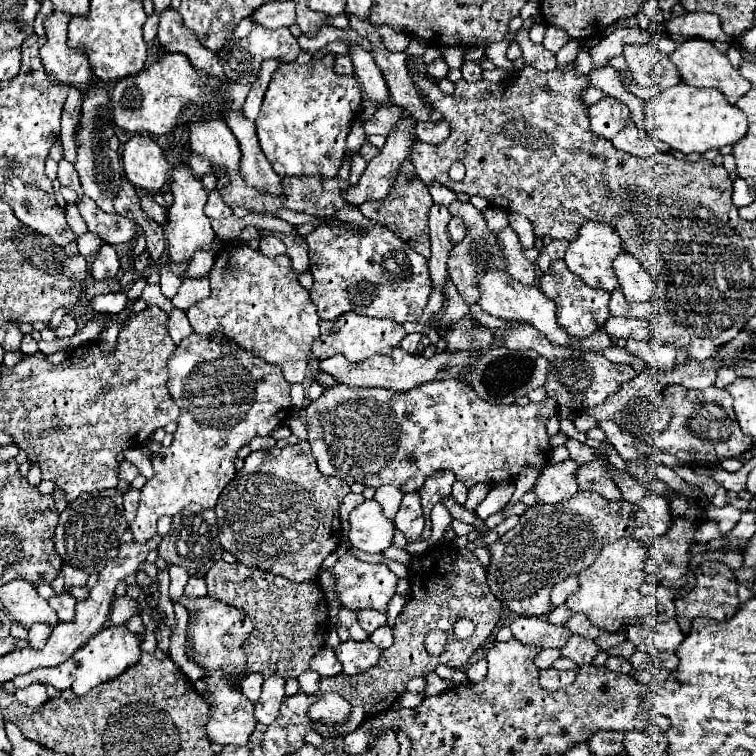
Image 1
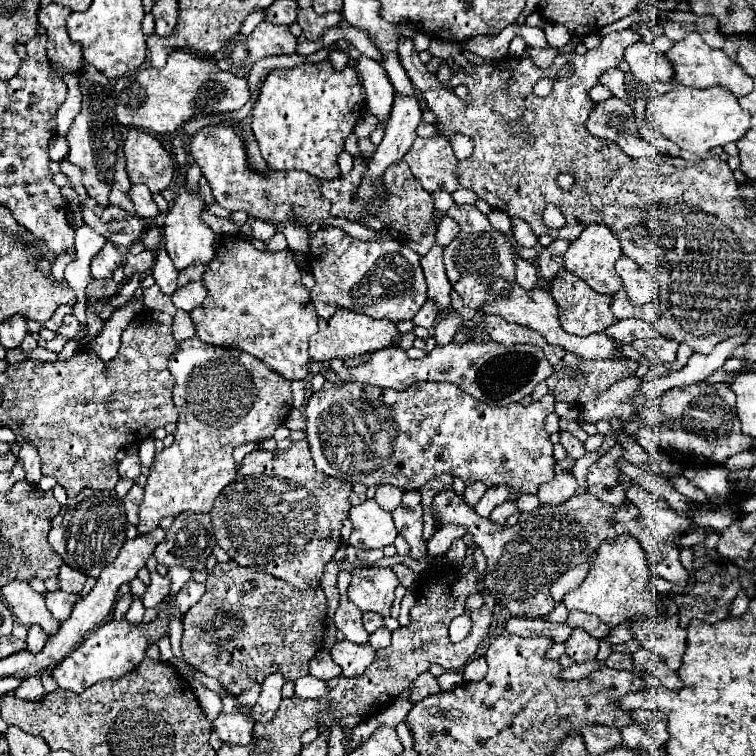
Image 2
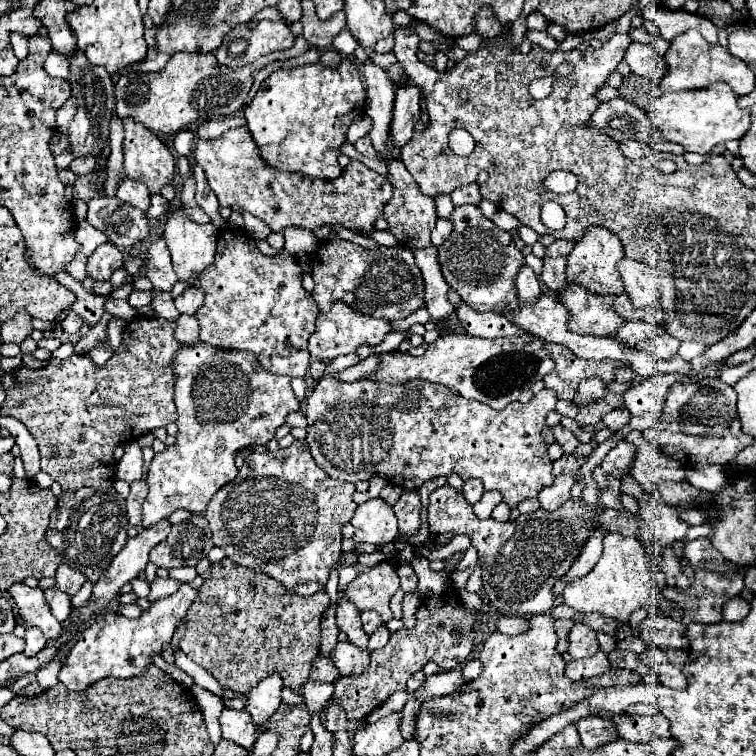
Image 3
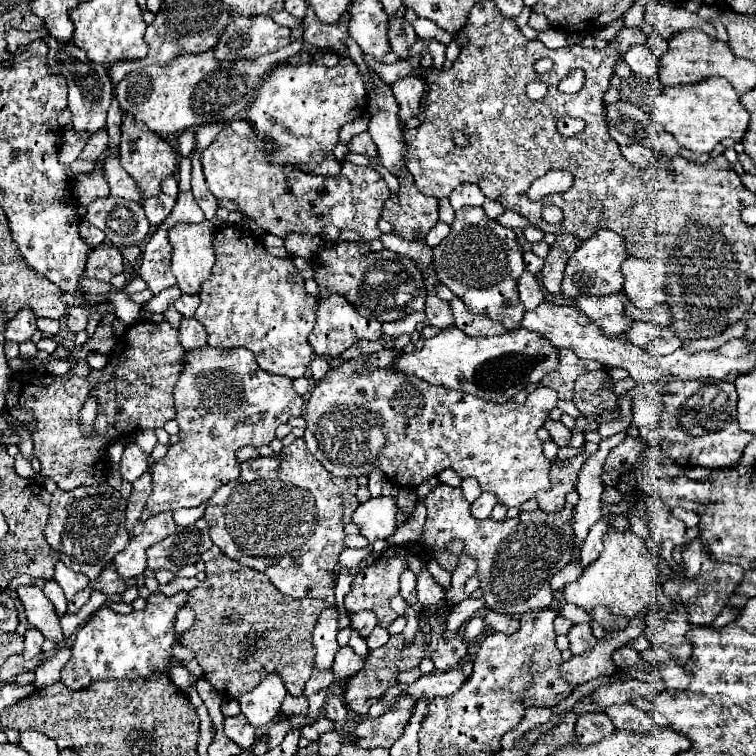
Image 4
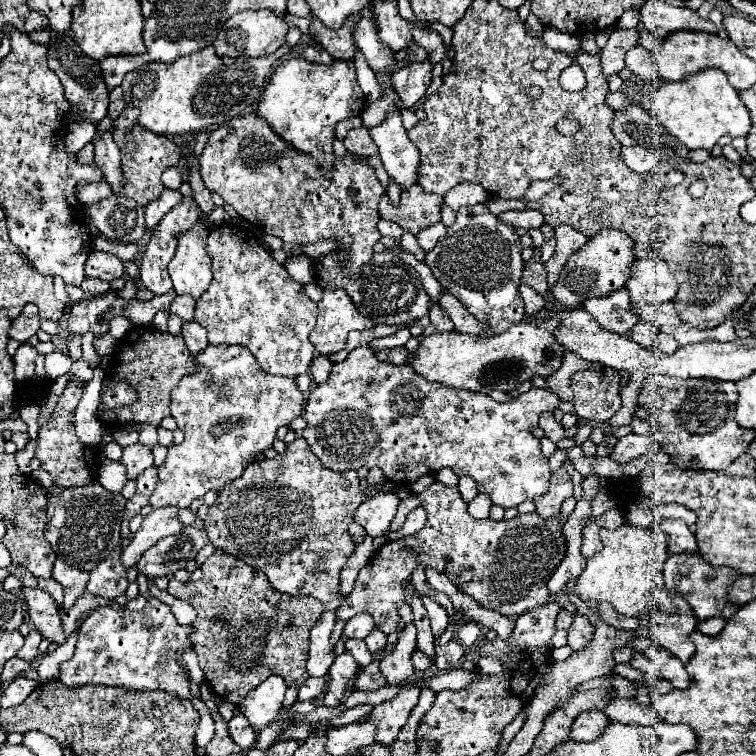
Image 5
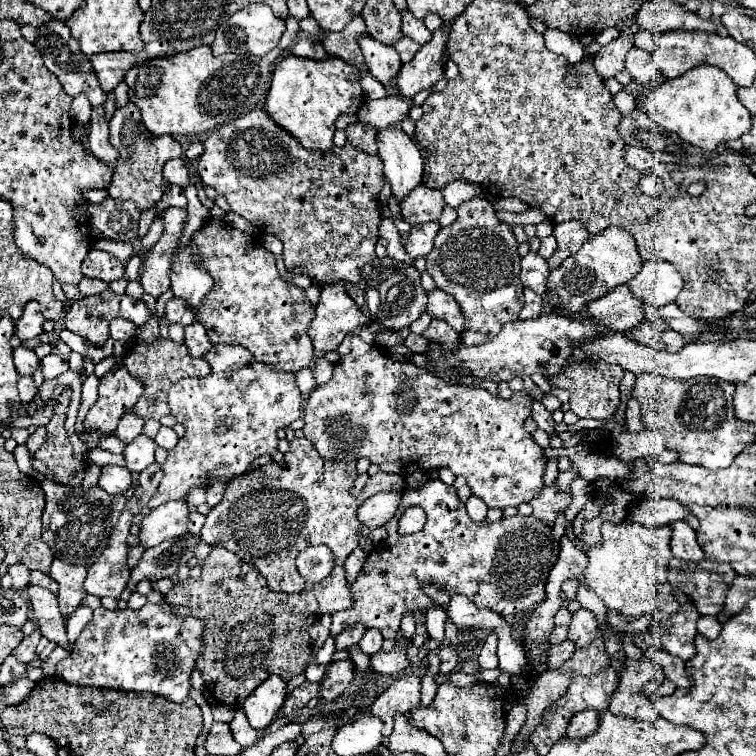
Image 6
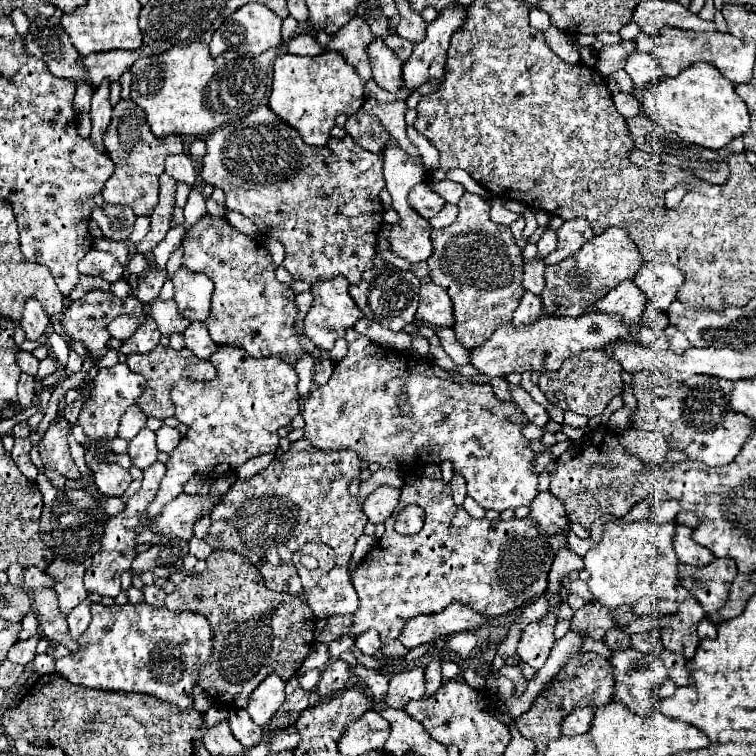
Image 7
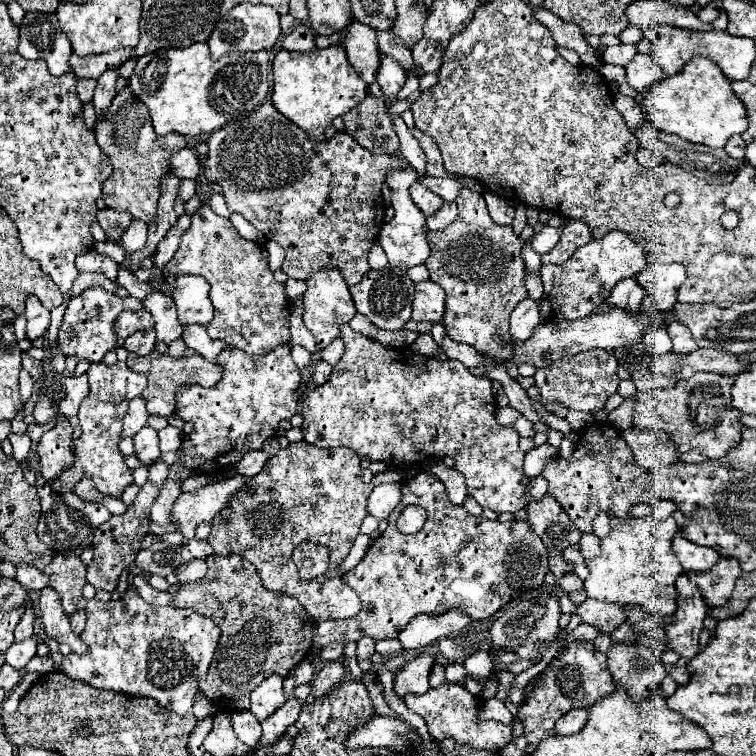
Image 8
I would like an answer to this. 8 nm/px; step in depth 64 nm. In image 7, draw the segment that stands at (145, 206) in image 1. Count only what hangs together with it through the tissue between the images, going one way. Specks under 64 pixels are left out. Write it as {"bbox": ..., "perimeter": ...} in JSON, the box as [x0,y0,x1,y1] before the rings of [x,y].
{"bbox":[90,82,112,152],"perimeter":[[[102,82],[102,86],[98,86],[94,90],[92,96],[92,110],[90,110],[90,118],[92,118],[92,134],[90,140],[94,144],[96,150],[106,152],[102,136],[110,124],[110,116],[112,116],[112,106],[108,102],[108,94],[110,94],[110,82]]]}

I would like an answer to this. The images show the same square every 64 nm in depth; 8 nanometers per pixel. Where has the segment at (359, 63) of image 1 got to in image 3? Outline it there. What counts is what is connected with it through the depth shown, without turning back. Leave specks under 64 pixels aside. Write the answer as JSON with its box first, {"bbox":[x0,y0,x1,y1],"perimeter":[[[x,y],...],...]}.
{"bbox":[362,60,394,152],"perimeter":[[[372,60],[362,64],[362,76],[366,84],[366,98],[368,98],[368,114],[372,116],[372,130],[370,140],[378,152],[386,150],[386,138],[392,122],[392,106],[394,106],[394,84],[390,82],[388,74],[374,64]]]}

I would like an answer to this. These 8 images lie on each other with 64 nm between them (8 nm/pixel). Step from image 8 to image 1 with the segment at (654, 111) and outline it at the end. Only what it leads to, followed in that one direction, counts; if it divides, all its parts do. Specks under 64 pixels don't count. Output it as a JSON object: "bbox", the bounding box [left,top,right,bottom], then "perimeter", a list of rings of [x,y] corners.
{"bbox":[644,84,748,154],"perimeter":[[[678,84],[670,90],[660,92],[646,104],[644,128],[652,138],[666,142],[672,150],[678,150],[682,154],[704,154],[706,150],[718,150],[744,138],[748,130],[748,120],[744,112],[724,102],[722,92],[714,88],[694,88],[688,84]]]}

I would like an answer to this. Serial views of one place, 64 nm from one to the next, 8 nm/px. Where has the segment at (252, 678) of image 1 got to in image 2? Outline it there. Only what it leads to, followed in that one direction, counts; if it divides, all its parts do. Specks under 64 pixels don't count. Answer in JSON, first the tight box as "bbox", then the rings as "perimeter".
{"bbox":[240,684,260,706],"perimeter":[[[254,684],[250,690],[244,690],[242,694],[240,694],[240,704],[250,704],[250,706],[254,706],[256,704],[256,700],[258,700],[258,696],[260,696],[260,684]]]}

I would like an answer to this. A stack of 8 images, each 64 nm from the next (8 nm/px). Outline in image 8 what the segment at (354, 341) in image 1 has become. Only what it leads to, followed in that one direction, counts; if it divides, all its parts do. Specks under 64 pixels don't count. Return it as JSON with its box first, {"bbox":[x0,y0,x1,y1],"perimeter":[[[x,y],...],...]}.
{"bbox":[304,270,356,348],"perimeter":[[[318,270],[308,280],[308,290],[304,292],[304,324],[316,338],[318,348],[326,348],[334,338],[340,336],[340,326],[350,322],[356,314],[356,306],[350,298],[348,284],[336,270]]]}

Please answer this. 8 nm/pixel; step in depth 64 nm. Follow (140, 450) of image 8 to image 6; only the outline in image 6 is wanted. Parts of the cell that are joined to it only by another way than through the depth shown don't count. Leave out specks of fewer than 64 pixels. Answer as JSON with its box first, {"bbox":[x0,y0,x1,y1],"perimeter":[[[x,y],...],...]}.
{"bbox":[124,434,156,472],"perimeter":[[[144,434],[134,438],[126,448],[124,448],[124,458],[126,458],[126,468],[130,472],[142,472],[150,464],[154,464],[154,450],[156,442]]]}

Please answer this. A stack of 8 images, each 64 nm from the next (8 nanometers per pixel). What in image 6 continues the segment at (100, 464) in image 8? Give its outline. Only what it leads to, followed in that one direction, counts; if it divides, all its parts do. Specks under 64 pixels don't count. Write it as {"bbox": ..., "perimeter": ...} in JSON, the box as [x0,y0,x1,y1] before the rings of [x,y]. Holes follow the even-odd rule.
{"bbox":[86,366,142,494],"perimeter":[[[116,366],[108,374],[100,378],[98,402],[90,408],[86,416],[86,426],[96,428],[102,434],[114,434],[118,420],[126,412],[126,408],[134,406],[134,402],[142,394],[142,384],[126,372],[126,368]],[[114,464],[102,466],[98,486],[102,486],[108,494],[122,494],[130,486],[130,482],[132,482],[130,472],[124,466],[114,466]]]}

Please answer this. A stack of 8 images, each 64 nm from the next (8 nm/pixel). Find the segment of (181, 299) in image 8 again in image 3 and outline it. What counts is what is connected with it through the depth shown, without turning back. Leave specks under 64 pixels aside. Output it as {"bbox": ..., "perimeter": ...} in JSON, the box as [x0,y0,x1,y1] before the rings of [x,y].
{"bbox":[162,204,218,282],"perimeter":[[[178,204],[176,208],[170,210],[168,220],[164,224],[164,232],[162,232],[168,250],[172,254],[172,266],[174,272],[178,274],[180,280],[188,282],[192,276],[200,276],[202,270],[206,266],[210,266],[210,262],[214,262],[214,254],[216,254],[216,236],[218,236],[218,228],[214,224],[196,224],[194,220],[190,220],[182,206]]]}

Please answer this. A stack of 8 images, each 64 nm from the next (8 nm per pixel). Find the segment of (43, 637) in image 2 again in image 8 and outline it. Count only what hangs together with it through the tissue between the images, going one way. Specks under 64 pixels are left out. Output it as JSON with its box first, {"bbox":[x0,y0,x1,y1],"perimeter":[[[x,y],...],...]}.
{"bbox":[6,636,38,670],"perimeter":[[[38,636],[14,642],[6,652],[6,662],[16,670],[22,670],[36,656],[36,646],[38,646]]]}

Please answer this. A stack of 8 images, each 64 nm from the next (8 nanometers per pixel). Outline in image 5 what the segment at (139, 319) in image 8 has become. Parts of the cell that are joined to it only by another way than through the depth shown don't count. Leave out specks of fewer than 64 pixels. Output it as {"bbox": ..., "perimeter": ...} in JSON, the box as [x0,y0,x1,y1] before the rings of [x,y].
{"bbox":[110,316,132,340],"perimeter":[[[118,316],[118,318],[110,320],[110,334],[112,334],[116,340],[126,338],[126,334],[130,334],[130,330],[132,330],[132,324],[130,324],[130,320],[124,318],[124,316]]]}

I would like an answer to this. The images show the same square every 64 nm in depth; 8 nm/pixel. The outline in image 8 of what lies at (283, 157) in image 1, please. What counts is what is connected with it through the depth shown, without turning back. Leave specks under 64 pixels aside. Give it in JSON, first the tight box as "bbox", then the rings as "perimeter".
{"bbox":[272,46,366,142],"perimeter":[[[342,46],[316,50],[314,54],[294,54],[280,50],[274,58],[272,104],[290,122],[300,126],[314,142],[322,142],[324,130],[332,126],[332,120],[358,106],[366,94],[366,82],[352,70]]]}

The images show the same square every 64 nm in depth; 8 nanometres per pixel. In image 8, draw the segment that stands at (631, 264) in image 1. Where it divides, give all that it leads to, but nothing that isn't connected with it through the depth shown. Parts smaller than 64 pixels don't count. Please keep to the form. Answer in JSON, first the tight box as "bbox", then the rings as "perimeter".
{"bbox":[636,262,686,312],"perimeter":[[[650,262],[638,276],[636,282],[654,298],[660,312],[670,312],[676,304],[680,284],[686,280],[686,268],[682,264],[656,264]]]}

